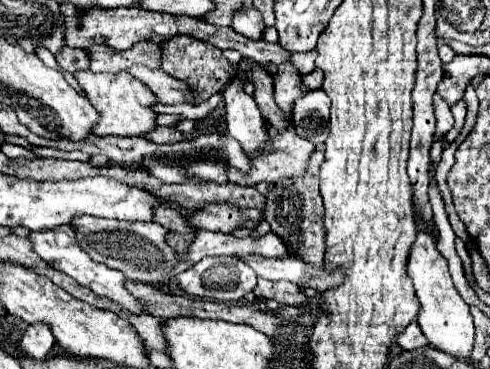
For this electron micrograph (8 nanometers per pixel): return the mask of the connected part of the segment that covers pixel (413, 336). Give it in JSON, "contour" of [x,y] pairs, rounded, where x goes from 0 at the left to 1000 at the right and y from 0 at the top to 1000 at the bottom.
{"contour":[[[845,864],[820,902],[812,902],[808,924],[812,924],[812,935],[816,935],[820,946],[829,946],[829,951],[841,951],[841,946],[849,946],[849,940],[873,935],[873,924],[869,924],[869,913],[861,908],[849,864]]]}

